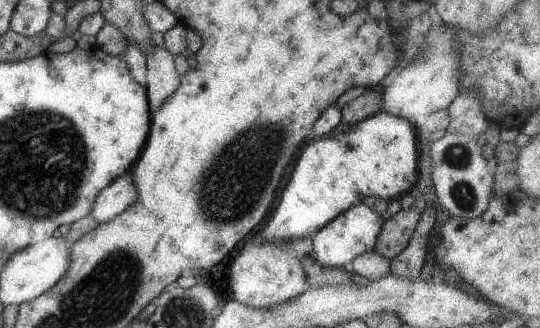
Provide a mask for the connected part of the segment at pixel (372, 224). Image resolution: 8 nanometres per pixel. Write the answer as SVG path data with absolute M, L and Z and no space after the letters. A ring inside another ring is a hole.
M365 203L351 206L314 233L314 236L311 237L313 256L323 265L343 267L359 254L375 248L384 223L385 220L382 215L372 210Z

